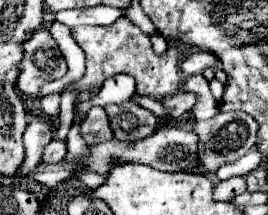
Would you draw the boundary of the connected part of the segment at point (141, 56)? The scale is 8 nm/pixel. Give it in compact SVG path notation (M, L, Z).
M118 19L110 27L80 25L80 27L72 29L71 33L74 40L86 53L84 77L78 79L76 83L68 85L68 87L74 87L78 91L76 101L92 99L98 93L98 89L102 87L104 79L108 79L116 73L126 73L126 75L132 75L136 79L136 95L138 97L146 95L146 97L162 99L162 97L178 91L178 87L182 83L182 77L178 71L178 67L182 63L180 49L168 47L162 55L156 55L152 49L152 43L150 43L150 35L146 35L138 27L134 27L130 23L130 19Z

